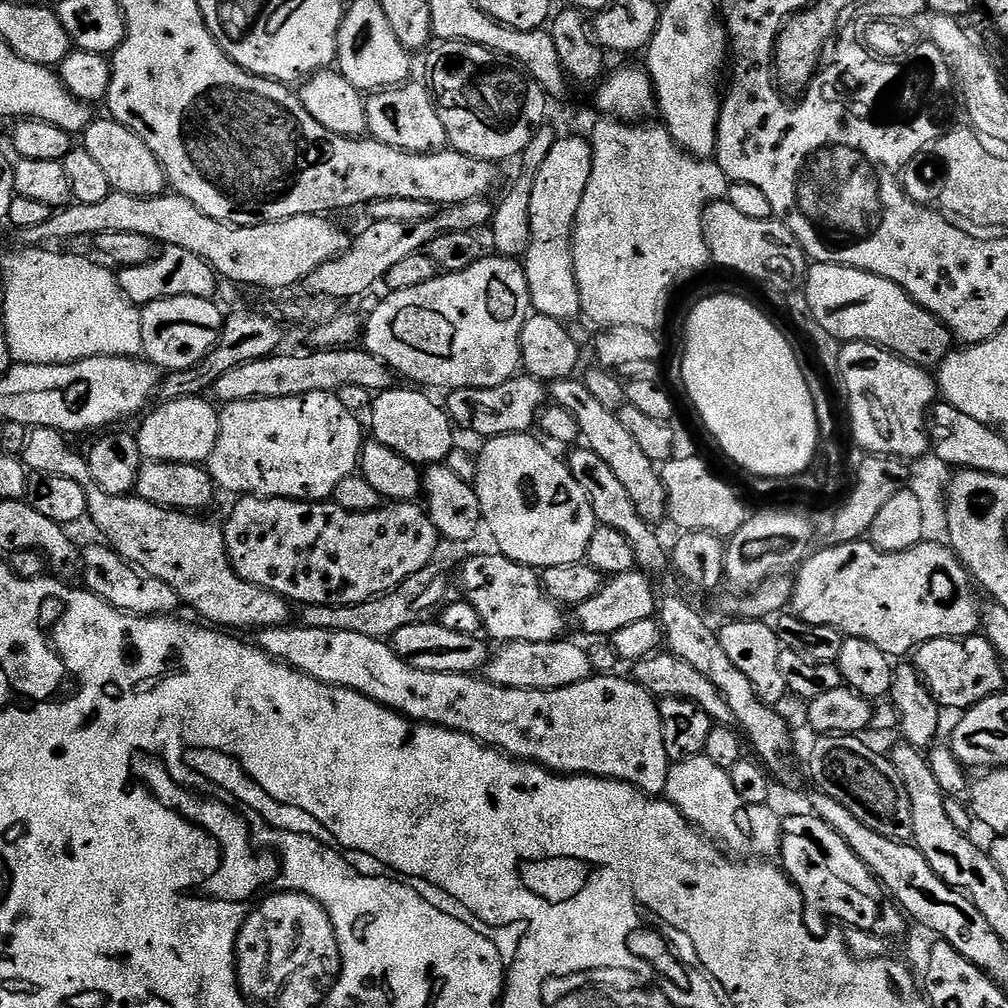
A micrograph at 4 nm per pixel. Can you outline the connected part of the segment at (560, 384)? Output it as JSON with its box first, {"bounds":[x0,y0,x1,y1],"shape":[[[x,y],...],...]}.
{"bounds":[550,378,668,525],"shape":[[[580,378],[555,381],[551,385],[550,396],[558,406],[574,414],[583,443],[594,450],[594,454],[598,454],[598,458],[602,458],[602,462],[606,462],[610,470],[614,470],[618,482],[626,486],[626,494],[630,494],[630,502],[634,502],[641,518],[650,525],[659,525],[659,520],[663,521],[668,514],[668,495],[661,473],[652,469],[655,468],[653,460],[646,458],[642,446],[638,446],[638,441],[630,434],[630,430],[622,426],[619,415],[613,409],[602,406],[602,402],[598,402],[598,398],[594,398],[594,394],[586,390],[584,381]]]}

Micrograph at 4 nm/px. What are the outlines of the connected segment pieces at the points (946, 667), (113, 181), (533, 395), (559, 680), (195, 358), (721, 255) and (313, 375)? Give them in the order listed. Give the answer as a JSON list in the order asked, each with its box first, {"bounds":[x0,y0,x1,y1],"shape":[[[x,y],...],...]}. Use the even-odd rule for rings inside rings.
[{"bounds":[914,634,1005,710],"shape":[[[973,634],[964,638],[938,638],[923,644],[914,653],[914,663],[931,690],[932,696],[941,709],[960,708],[967,710],[986,698],[1005,691],[1005,661],[994,650],[988,637]]]},{"bounds":[82,118,166,196],"shape":[[[111,118],[93,119],[92,123],[82,133],[82,146],[97,160],[100,169],[110,178],[110,186],[122,194],[134,194],[135,196],[163,196],[166,192],[166,177],[164,167],[158,162],[158,158],[134,134],[131,128],[122,126]]]},{"bounds":[446,374,546,438],"shape":[[[517,374],[493,388],[454,388],[447,393],[446,411],[457,429],[473,428],[483,438],[527,433],[537,423],[541,408],[546,404],[546,388],[541,381],[527,374]]]},{"bounds":[482,638,593,690],"shape":[[[557,638],[550,642],[522,642],[509,640],[491,653],[490,659],[482,669],[483,679],[498,686],[518,690],[554,690],[562,686],[574,686],[593,676],[592,663],[586,654],[571,639]]]},{"bounds":[140,296,226,373],"shape":[[[179,296],[161,298],[140,308],[143,355],[165,373],[181,372],[211,354],[226,319],[215,299]]]},{"bounds":[704,200,809,294],"shape":[[[715,200],[704,209],[704,241],[708,247],[708,254],[713,265],[721,264],[740,276],[749,276],[760,284],[769,284],[777,288],[780,294],[787,294],[792,289],[799,289],[808,275],[809,259],[804,254],[804,248],[796,241],[794,234],[778,219],[759,220],[746,218],[729,200]]]},{"bounds":[214,346,398,404],"shape":[[[362,346],[339,347],[328,351],[308,350],[305,356],[280,356],[273,354],[266,358],[258,358],[254,362],[246,362],[242,366],[234,366],[234,370],[226,370],[214,385],[215,399],[224,404],[233,404],[243,400],[265,400],[266,398],[290,398],[291,396],[305,396],[315,392],[336,393],[346,386],[361,388],[373,394],[379,394],[397,387],[398,377],[387,364],[383,364],[378,357],[370,354]]]}]

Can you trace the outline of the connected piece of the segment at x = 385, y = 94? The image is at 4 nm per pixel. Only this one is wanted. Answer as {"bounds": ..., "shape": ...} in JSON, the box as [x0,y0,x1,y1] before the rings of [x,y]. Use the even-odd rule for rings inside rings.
{"bounds":[367,82,448,152],"shape":[[[405,82],[395,88],[385,88],[367,97],[367,135],[391,148],[401,148],[403,152],[439,152],[448,144],[446,126],[442,126],[442,118],[438,118],[436,101],[432,99],[431,91],[425,85],[423,88],[420,84],[412,83]]]}

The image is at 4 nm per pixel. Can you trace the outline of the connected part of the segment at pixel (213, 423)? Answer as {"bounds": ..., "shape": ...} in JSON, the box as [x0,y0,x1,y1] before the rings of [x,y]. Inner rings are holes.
{"bounds":[135,396,220,465],"shape":[[[204,396],[178,398],[174,402],[163,402],[140,424],[140,432],[135,433],[144,460],[161,460],[162,462],[182,462],[183,464],[203,465],[210,458],[214,446],[218,442],[220,414],[217,405]]]}

